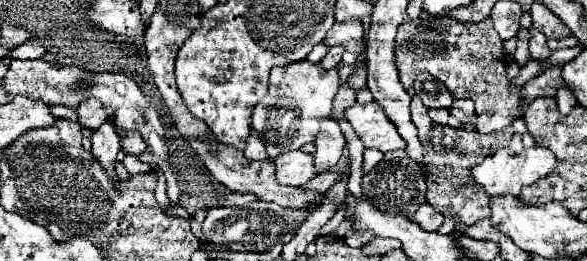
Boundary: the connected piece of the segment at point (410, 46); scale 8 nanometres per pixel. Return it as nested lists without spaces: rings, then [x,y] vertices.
[[[420,18],[408,20],[400,26],[400,34],[396,36],[396,66],[400,70],[400,80],[404,88],[410,88],[420,72],[428,72],[434,78],[442,80],[452,96],[470,98],[476,104],[476,112],[480,114],[480,122],[476,128],[480,132],[494,132],[510,126],[520,114],[522,88],[510,90],[510,82],[506,78],[506,62],[504,62],[504,42],[494,30],[490,18],[484,22],[458,22],[456,18]]]

